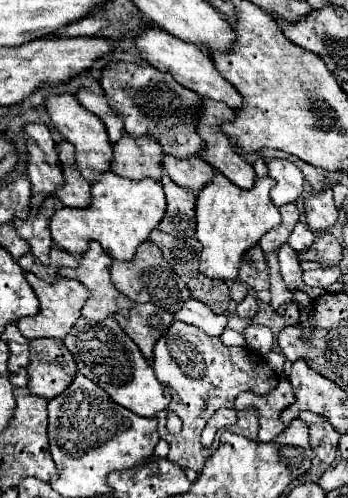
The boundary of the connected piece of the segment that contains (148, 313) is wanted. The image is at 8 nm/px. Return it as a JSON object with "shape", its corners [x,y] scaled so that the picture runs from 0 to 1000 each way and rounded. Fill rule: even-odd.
{"shape":[[[388,608],[365,637],[348,629],[325,633],[353,665],[394,689],[422,725],[440,717],[440,693],[468,665],[497,649],[497,629],[445,616],[440,608]]]}

